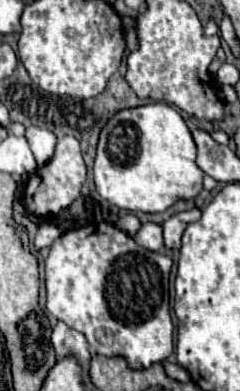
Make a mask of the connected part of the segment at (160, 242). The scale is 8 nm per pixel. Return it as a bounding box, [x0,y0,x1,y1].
[134,223,164,251]

